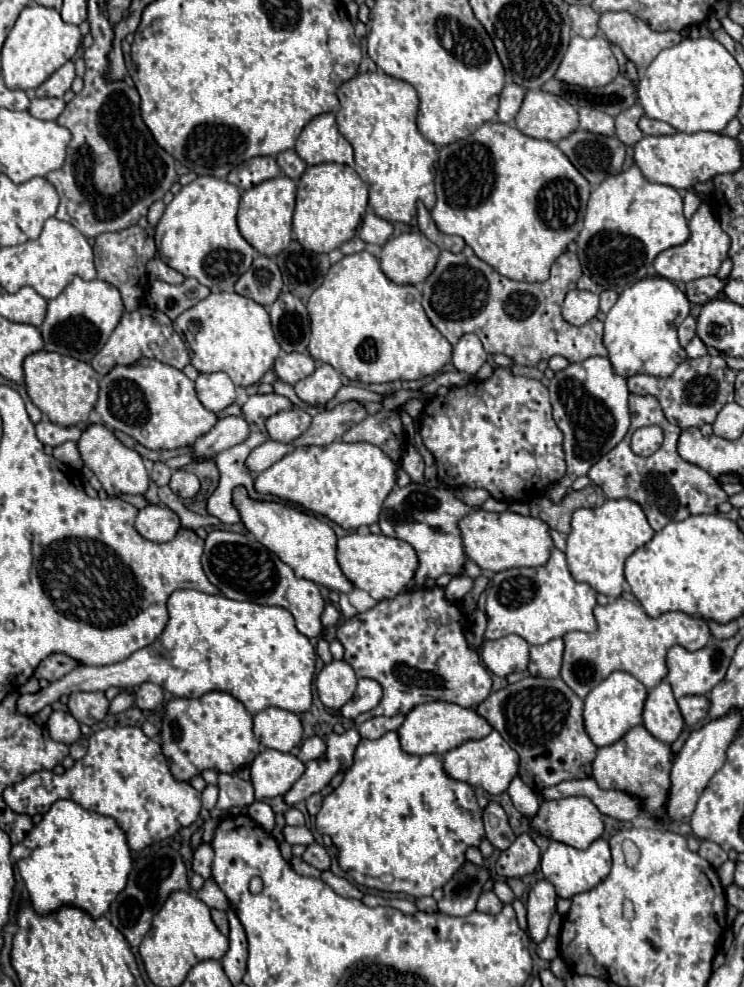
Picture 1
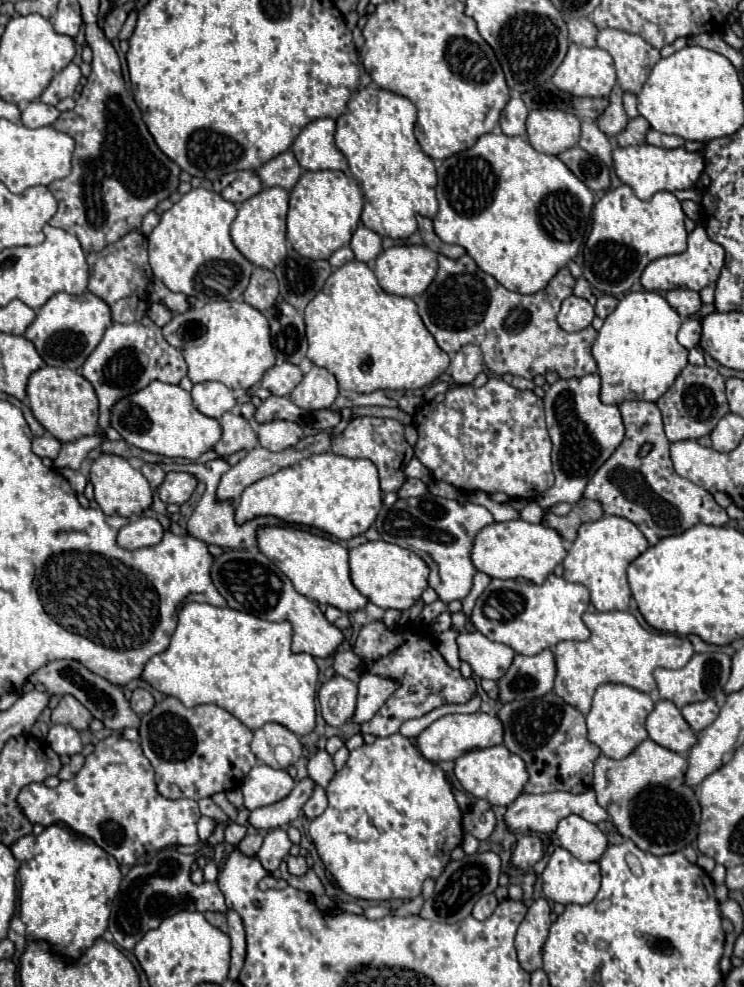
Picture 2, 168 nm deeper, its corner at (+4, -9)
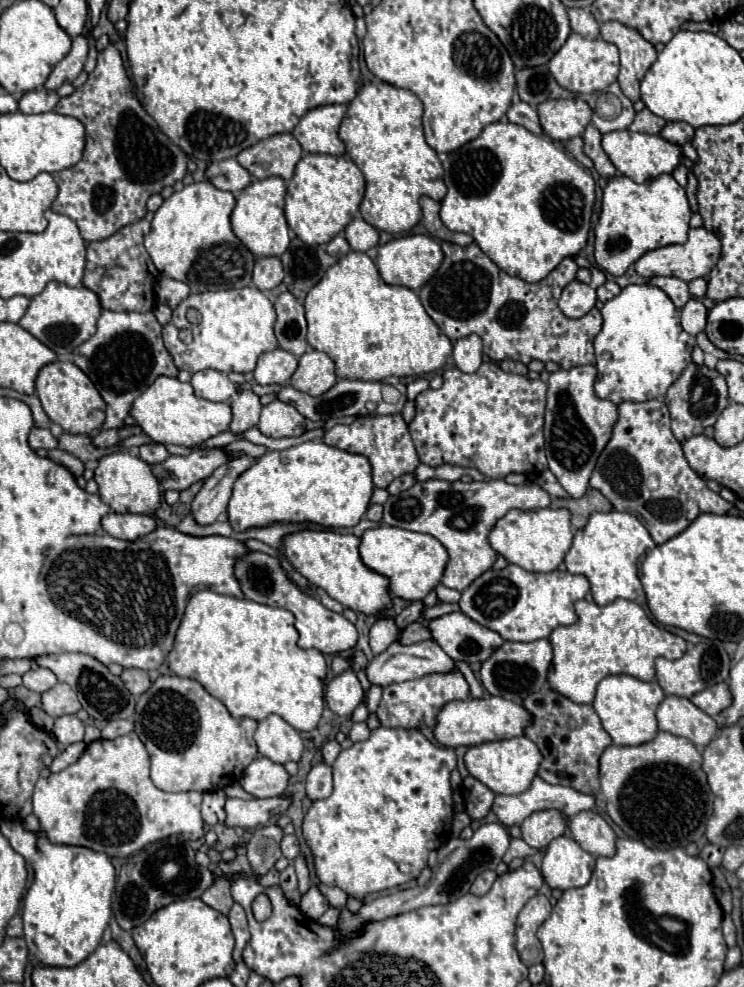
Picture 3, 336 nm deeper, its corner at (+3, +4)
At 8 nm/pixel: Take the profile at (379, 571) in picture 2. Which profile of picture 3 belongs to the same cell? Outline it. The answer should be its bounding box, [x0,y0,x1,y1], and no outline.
[360,525,448,601]

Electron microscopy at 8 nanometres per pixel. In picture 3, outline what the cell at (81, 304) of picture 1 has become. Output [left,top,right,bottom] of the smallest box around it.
[20,283,102,357]

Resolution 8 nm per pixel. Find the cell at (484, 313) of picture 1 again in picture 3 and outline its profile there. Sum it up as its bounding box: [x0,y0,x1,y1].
[420,241,602,369]

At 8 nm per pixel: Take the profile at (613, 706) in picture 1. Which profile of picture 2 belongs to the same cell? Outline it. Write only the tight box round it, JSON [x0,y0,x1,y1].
[587,684,655,758]

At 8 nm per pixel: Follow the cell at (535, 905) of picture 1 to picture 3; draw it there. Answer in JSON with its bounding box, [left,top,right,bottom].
[516,893,552,967]

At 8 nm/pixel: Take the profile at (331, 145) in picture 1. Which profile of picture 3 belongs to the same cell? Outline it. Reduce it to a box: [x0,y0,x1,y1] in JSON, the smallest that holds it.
[292,105,346,155]

